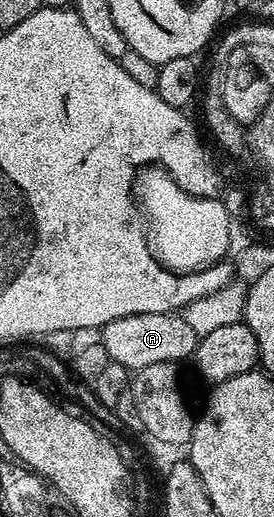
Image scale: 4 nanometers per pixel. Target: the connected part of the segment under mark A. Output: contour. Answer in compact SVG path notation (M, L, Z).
M161 312L160 314L128 314L124 318L116 318L100 329L100 342L104 350L110 355L111 361L122 368L137 370L144 366L152 366L155 362L183 362L189 361L194 355L200 337L196 330L188 326L182 314Z

